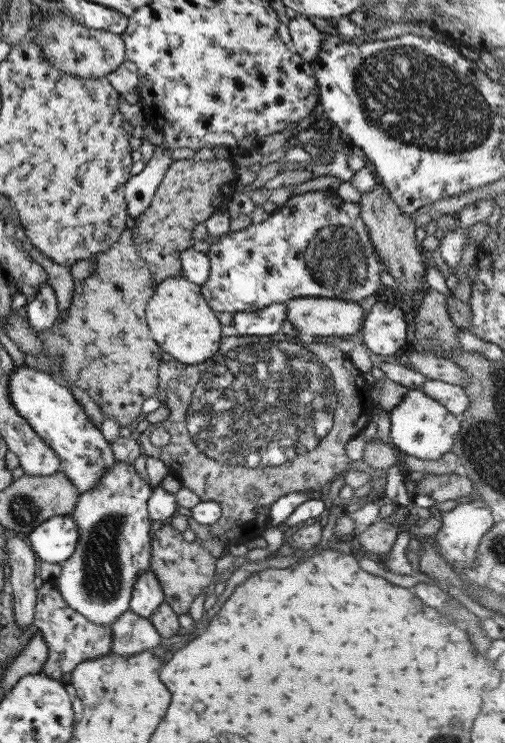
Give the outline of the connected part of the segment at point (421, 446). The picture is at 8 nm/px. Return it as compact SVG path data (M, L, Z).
M419 388L409 389L402 403L389 411L391 418L390 445L397 452L421 460L438 459L449 452L456 442L461 427L461 417L452 415L436 400L426 396Z

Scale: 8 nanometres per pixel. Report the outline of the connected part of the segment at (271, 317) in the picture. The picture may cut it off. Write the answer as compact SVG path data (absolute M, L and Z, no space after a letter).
M285 303L270 304L256 312L237 312L233 314L234 328L240 336L271 337L276 334L287 319Z

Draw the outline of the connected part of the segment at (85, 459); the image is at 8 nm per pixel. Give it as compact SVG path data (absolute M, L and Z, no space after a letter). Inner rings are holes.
M26 364L14 365L13 371L9 374L9 393L14 409L27 420L34 432L37 432L38 436L41 436L43 441L56 452L61 463L64 464L63 471L66 476L70 477L72 484L80 493L93 489L104 471L118 461L112 454L111 443L104 439L100 426L95 426L93 420L87 416L82 405L74 399L72 390L56 380L54 376Z

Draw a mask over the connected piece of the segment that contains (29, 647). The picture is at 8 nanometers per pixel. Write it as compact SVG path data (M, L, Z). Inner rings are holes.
M40 632L34 634L22 652L12 658L12 662L8 664L6 672L3 673L1 688L8 693L23 676L41 673L48 655L49 648L42 638L42 634Z

